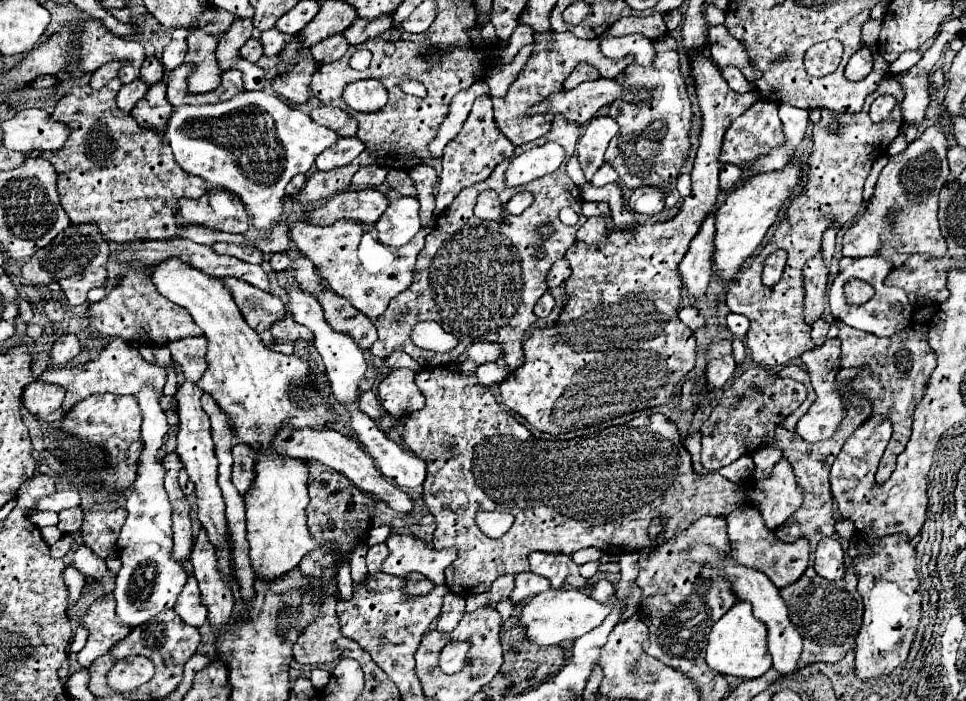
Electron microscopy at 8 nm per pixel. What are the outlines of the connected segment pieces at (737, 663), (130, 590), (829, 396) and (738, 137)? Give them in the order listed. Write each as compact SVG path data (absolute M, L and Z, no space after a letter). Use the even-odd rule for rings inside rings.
M737 602L723 618L711 628L705 662L719 674L729 674L737 678L759 678L771 668L771 658L767 652L767 628L751 614L749 602Z
M145 386L139 394L139 408L143 412L143 426L141 438L145 440L145 448L137 462L137 480L133 490L127 496L127 522L119 534L117 548L123 560L121 572L117 574L115 582L115 596L117 596L117 618L127 626L141 626L155 614L173 608L177 594L187 582L187 570L181 562L173 562L173 530L171 530L171 504L163 486L165 468L161 462L161 444L163 436L169 430L165 412L157 402L157 394L153 388Z
M827 340L825 344L817 346L815 350L809 350L805 354L801 354L801 362L805 364L809 376L811 376L811 384L817 392L817 400L813 402L813 406L809 408L809 412L805 416L801 416L799 424L797 424L797 434L803 440L825 440L831 438L837 430L837 426L841 424L841 420L845 418L845 410L847 404L843 402L843 396L837 390L837 372L841 370L841 352L839 352L839 340Z
M759 98L749 110L745 110L739 118L735 118L731 126L727 128L723 136L723 148L721 148L719 162L745 166L745 162L753 162L753 158L761 158L769 154L769 150L781 146L781 142L785 142L785 134L783 134L783 124L777 116L777 104Z

